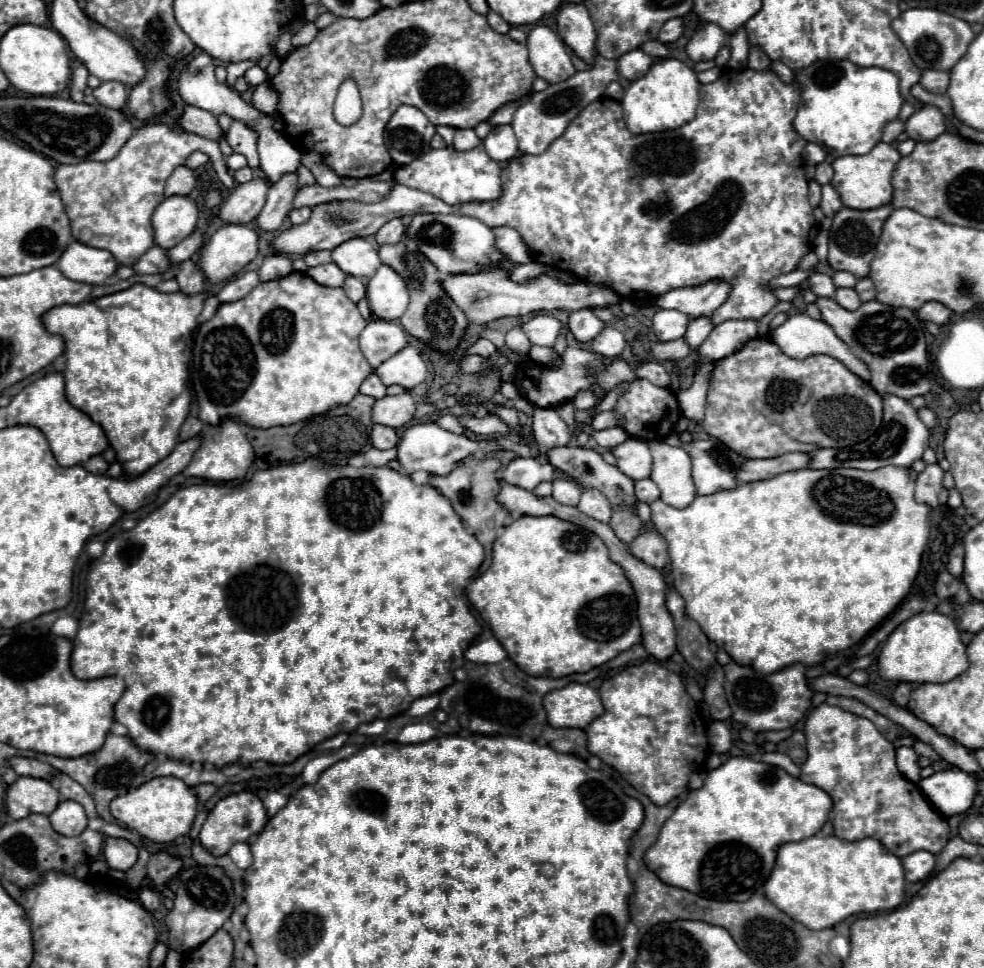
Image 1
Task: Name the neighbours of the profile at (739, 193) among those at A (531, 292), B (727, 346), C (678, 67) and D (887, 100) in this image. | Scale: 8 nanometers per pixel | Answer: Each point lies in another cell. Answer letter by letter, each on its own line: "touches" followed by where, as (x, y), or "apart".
A: touches (602, 285)
B: touches (736, 319)
C: touches (661, 130)
D: touches (797, 110)

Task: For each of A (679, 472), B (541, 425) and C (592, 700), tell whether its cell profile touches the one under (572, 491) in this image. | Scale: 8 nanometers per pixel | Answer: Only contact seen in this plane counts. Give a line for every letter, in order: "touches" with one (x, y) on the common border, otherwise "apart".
A: apart
B: apart
C: apart

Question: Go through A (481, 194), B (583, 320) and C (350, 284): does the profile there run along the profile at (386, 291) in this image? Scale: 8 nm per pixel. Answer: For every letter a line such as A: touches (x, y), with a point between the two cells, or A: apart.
A: apart
B: apart
C: touches (365, 288)

